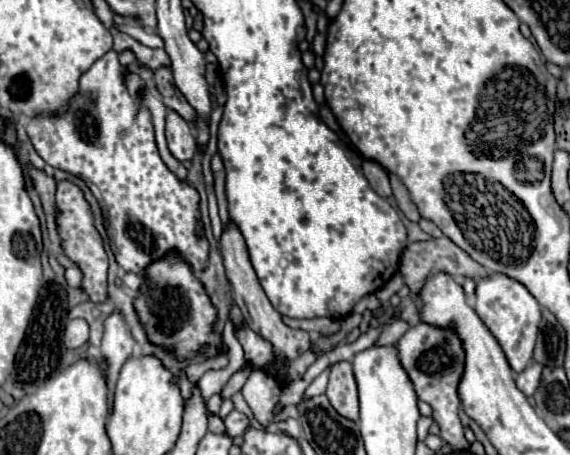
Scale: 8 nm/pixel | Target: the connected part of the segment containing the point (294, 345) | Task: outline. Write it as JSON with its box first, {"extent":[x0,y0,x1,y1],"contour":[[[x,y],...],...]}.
{"extent":[221,220,311,360],"contour":[[[229,220],[229,224],[223,228],[223,234],[221,234],[221,254],[223,254],[223,264],[225,264],[225,274],[227,274],[227,280],[233,288],[233,300],[235,304],[241,308],[247,324],[257,332],[261,334],[263,338],[267,338],[279,356],[285,356],[289,360],[295,360],[299,354],[303,354],[309,346],[311,346],[311,334],[305,332],[305,330],[293,330],[289,328],[283,320],[281,320],[281,314],[271,306],[269,298],[265,296],[261,284],[259,284],[259,278],[251,266],[251,260],[249,260],[249,254],[247,254],[247,244],[245,244],[245,238],[243,234],[239,232],[239,228]]]}

